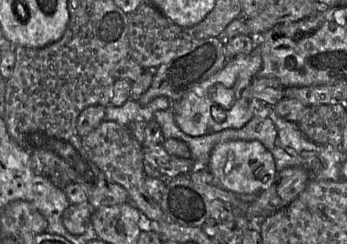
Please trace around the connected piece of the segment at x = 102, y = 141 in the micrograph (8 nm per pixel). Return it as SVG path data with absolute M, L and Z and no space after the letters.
M103 121L86 137L82 138L82 144L90 160L104 172L106 177L126 189L129 201L140 213L153 222L166 219L160 203L156 202L145 188L143 146L134 137L128 126L120 125L114 121Z

